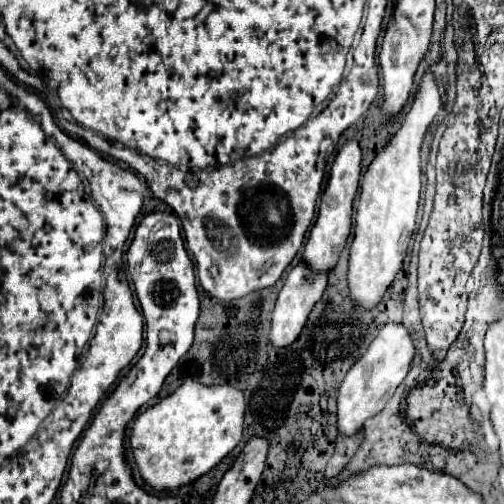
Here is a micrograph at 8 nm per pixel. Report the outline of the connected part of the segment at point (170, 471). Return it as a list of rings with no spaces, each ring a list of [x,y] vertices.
[[[186,380],[174,394],[140,412],[130,430],[130,450],[142,480],[156,492],[166,492],[182,488],[208,474],[226,454],[238,446],[242,438],[244,408],[244,394],[232,386],[204,386],[200,382]]]

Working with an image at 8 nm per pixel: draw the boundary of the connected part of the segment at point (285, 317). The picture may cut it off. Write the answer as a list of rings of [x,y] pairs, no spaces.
[[[298,264],[290,270],[290,274],[288,274],[280,294],[278,294],[276,308],[272,312],[270,342],[272,342],[274,348],[284,348],[284,346],[290,346],[292,342],[298,340],[302,328],[306,326],[306,320],[308,320],[312,308],[322,298],[326,286],[328,286],[328,278],[324,278],[324,274],[312,274],[304,264]]]

